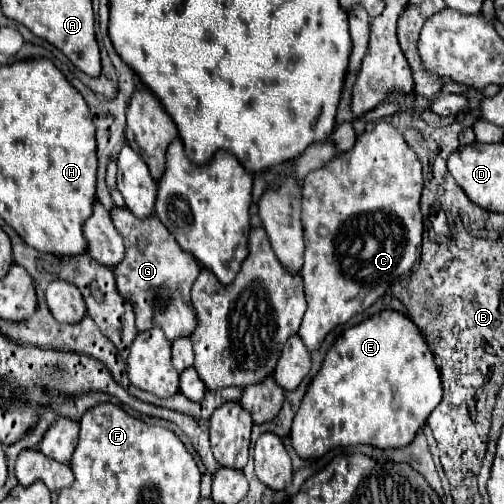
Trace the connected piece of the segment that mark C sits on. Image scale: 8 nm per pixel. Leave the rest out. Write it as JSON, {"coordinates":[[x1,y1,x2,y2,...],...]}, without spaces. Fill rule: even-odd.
{"coordinates":[[377,122,373,132,361,134,347,154,307,174,301,198,307,246,301,276,307,312,297,334,309,352,317,350,335,326,367,310,391,284,419,266,421,190,421,162,389,122]]}

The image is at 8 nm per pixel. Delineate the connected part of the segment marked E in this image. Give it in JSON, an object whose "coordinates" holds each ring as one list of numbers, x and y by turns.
{"coordinates":[[383,310,383,312,379,312,379,314,371,316,371,318,367,318,365,322,361,322,361,324,357,324,357,326,345,330,343,336,339,336,337,342,327,350,327,356,325,356,325,360,323,360,323,366,319,368,317,376,315,376,313,382,309,384,307,394,305,394,305,398,303,398,303,402,301,402,301,406,299,406,297,414,295,414,295,418,293,418,293,426,291,426,291,434,289,434,289,436,291,436,291,444,293,444,295,452,297,452,301,458,319,458,319,456,327,454,329,450,333,450,333,448,337,448,337,446,357,446,357,444,369,444,369,446,381,448,381,450,405,448,405,446,409,446,409,442,413,442,417,430,425,426,425,422,427,422,431,410,441,402,441,394,443,394,443,390,441,390,439,368,437,368,437,364,435,364,435,358,433,358,433,354,431,354,431,350,429,350,429,346,427,346,427,342,425,342,425,338,423,338,423,334,419,332,419,328,417,328,407,316,403,316,403,314,395,312,395,310]]}

